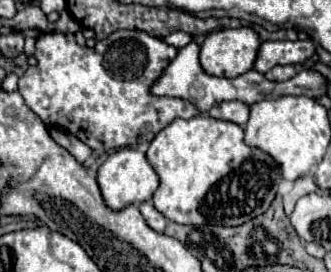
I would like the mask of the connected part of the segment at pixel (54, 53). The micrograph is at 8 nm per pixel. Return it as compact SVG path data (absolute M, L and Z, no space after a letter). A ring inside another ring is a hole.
M117 31L111 33L105 41L99 41L93 49L83 47L75 41L75 35L63 33L45 33L37 39L37 65L29 67L19 79L19 93L25 103L41 117L47 127L63 129L75 135L79 141L91 147L93 157L105 155L109 149L133 147L137 145L139 135L157 135L173 119L191 119L199 111L181 99L153 97L149 85L161 75L161 69L177 55L177 49L159 41L157 37L147 35L145 31Z

